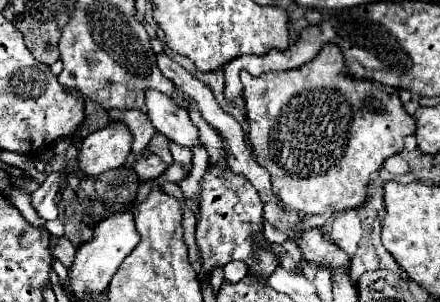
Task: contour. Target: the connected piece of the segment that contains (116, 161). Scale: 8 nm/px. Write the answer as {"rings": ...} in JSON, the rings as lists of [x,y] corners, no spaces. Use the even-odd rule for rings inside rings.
{"rings":[[[114,123],[94,131],[78,149],[78,167],[86,177],[98,177],[104,171],[122,167],[132,151],[132,135],[124,123]]]}

